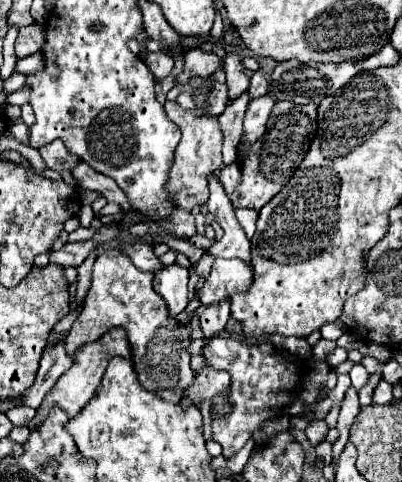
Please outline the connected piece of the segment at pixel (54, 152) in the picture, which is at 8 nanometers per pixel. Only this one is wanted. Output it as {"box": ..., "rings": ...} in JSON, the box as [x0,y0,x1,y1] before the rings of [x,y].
{"box":[38,140,80,172],"rings":[[[54,140],[52,144],[42,146],[38,152],[40,152],[42,160],[46,162],[46,166],[56,172],[70,172],[80,162],[74,154],[70,154],[66,150],[66,146],[60,140]]]}

